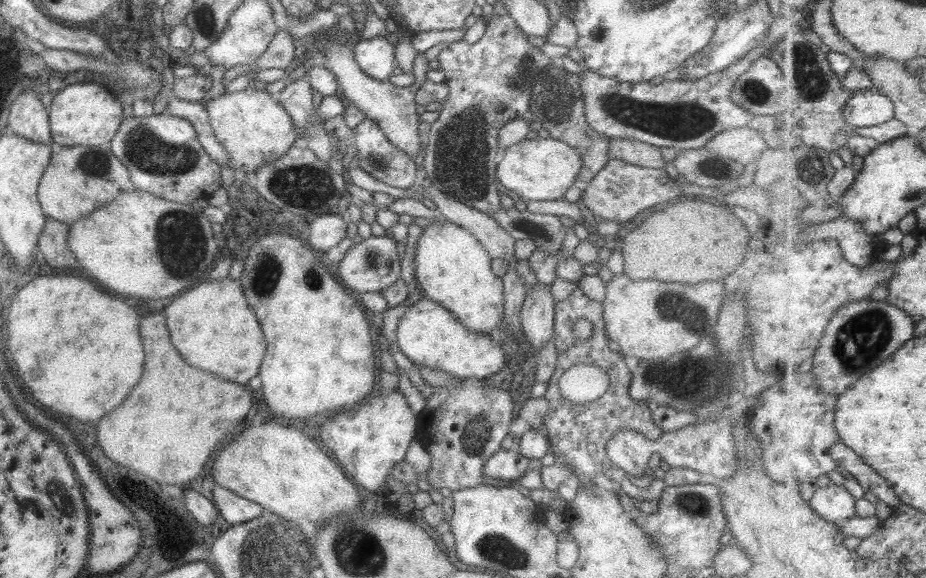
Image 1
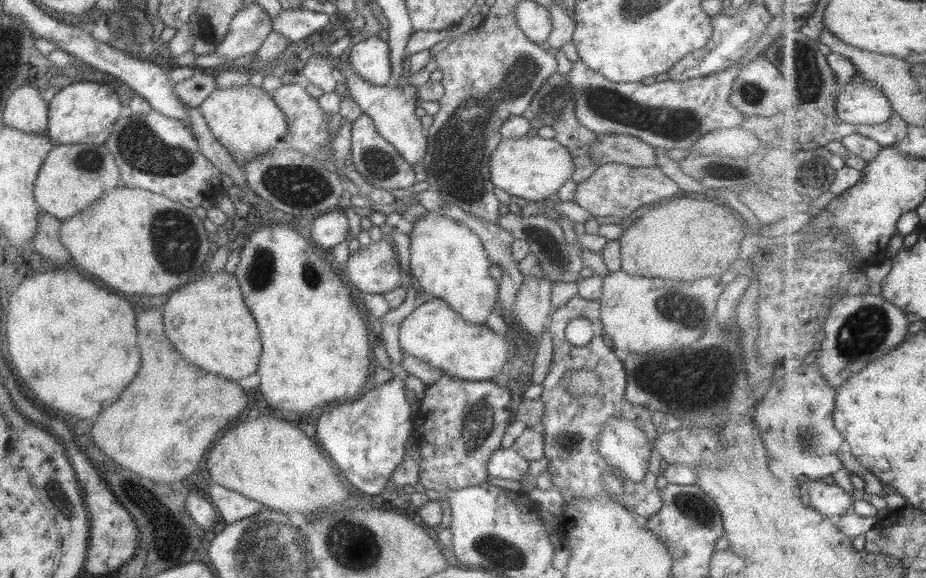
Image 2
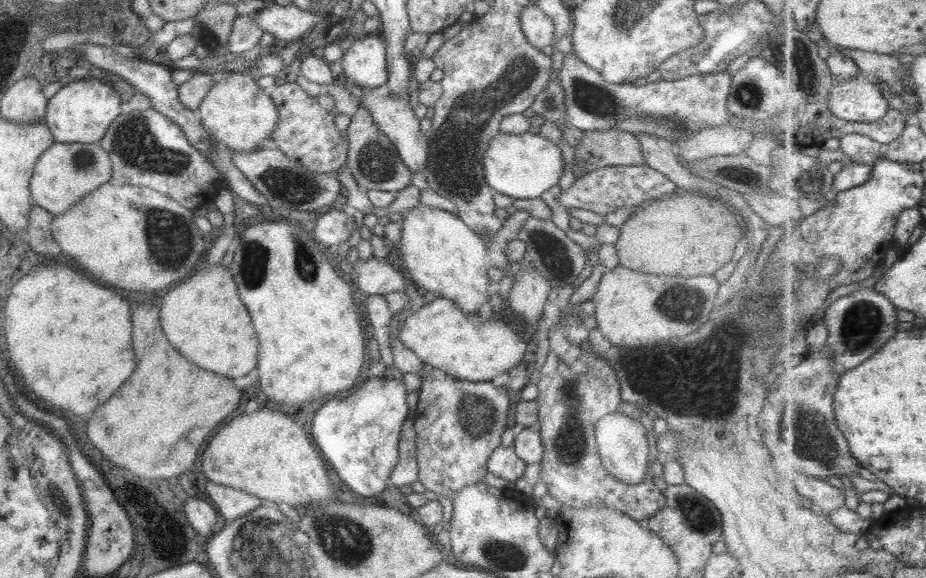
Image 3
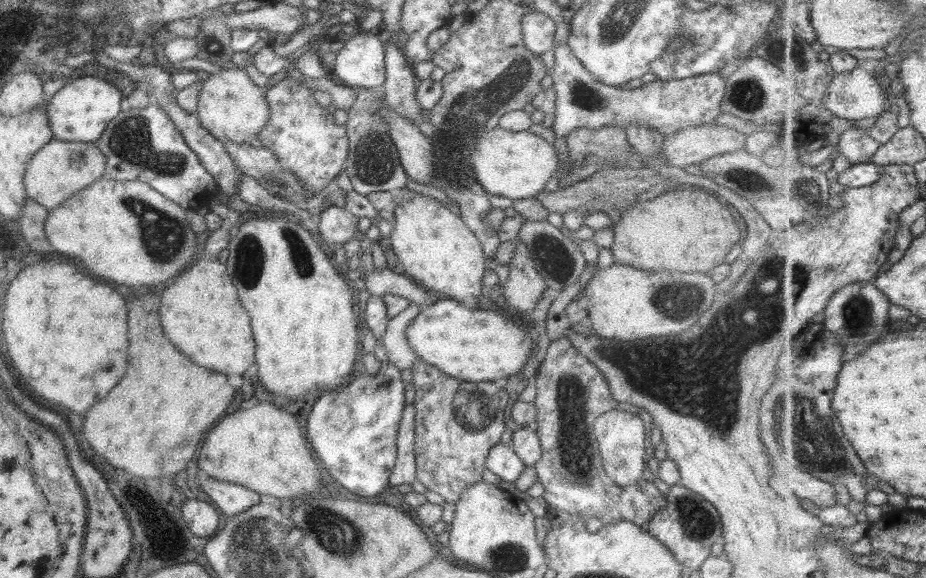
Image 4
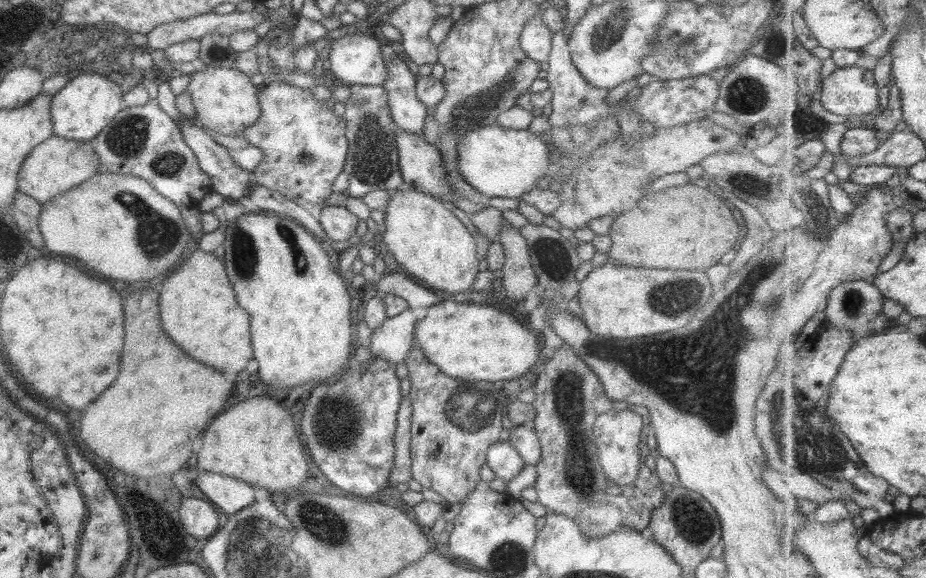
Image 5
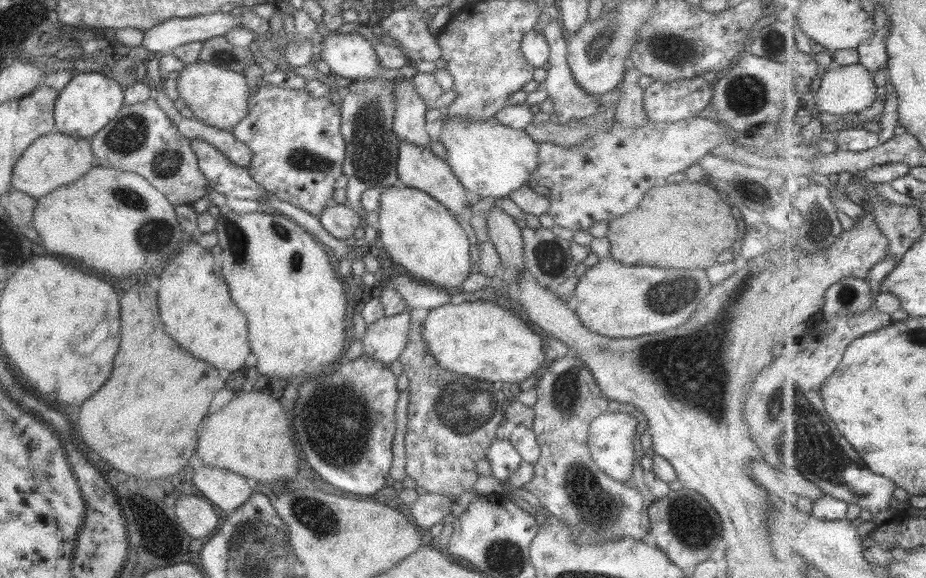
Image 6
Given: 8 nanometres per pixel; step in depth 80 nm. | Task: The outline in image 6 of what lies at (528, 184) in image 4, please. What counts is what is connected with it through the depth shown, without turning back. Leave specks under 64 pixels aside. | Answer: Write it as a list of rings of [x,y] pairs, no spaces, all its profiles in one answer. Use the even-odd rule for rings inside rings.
[[[494,117],[481,122],[467,122],[454,118],[442,118],[439,140],[447,150],[446,164],[463,189],[474,192],[479,198],[507,198],[521,189],[537,168],[538,143],[524,130],[503,126]]]

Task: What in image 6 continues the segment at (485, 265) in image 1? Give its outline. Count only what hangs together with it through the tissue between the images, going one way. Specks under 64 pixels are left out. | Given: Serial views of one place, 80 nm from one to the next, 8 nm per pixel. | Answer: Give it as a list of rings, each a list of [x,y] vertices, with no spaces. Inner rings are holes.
[[[389,187],[379,194],[377,252],[389,257],[394,266],[429,286],[455,291],[470,275],[473,263],[465,232],[453,215],[431,196],[405,187]]]

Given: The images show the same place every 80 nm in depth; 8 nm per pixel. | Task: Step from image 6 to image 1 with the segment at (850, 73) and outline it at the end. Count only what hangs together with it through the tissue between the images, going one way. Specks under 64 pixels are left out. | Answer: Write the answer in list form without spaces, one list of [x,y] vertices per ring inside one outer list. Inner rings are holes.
[[[877,89],[855,90],[843,111],[853,126],[881,126],[896,117],[895,103]]]

